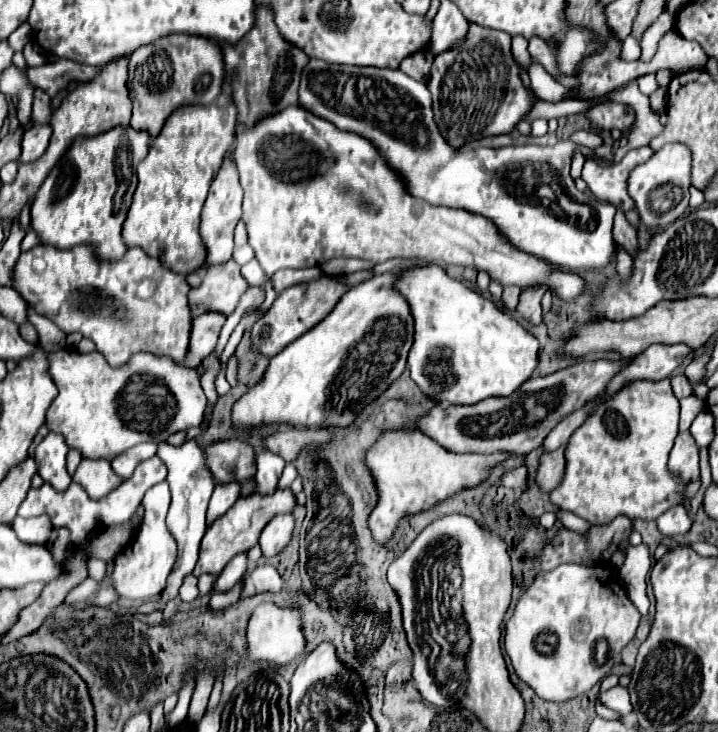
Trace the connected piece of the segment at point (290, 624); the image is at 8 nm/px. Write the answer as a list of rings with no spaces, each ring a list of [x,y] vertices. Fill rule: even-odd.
[[[260,604],[252,612],[252,618],[248,622],[246,646],[248,646],[248,660],[254,664],[264,662],[264,664],[270,664],[274,668],[280,668],[280,666],[290,664],[292,660],[300,658],[306,650],[306,638],[302,632],[300,608],[298,606],[280,608],[276,604]]]

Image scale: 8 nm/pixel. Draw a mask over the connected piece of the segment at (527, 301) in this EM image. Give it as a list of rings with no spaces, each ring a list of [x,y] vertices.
[[[524,288],[522,294],[520,294],[518,312],[530,324],[540,324],[542,322],[542,306],[540,306],[540,300],[542,300],[544,292],[546,292],[546,288]]]

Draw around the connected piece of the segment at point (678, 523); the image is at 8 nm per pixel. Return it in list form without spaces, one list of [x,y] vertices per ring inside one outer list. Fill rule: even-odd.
[[[676,506],[676,508],[670,508],[666,510],[658,520],[658,530],[664,534],[664,536],[678,536],[678,534],[686,534],[692,526],[692,518],[688,514],[688,510],[684,506]]]

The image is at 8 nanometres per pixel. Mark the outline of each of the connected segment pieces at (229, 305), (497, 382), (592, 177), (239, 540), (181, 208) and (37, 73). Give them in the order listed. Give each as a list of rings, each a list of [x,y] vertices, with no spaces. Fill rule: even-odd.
[[[234,260],[208,268],[204,272],[202,284],[192,288],[188,296],[192,318],[200,316],[202,312],[218,312],[230,316],[246,288],[248,282],[242,278],[240,266]]]
[[[440,266],[410,268],[398,272],[398,292],[408,300],[414,316],[414,346],[408,354],[408,370],[422,394],[434,402],[472,406],[492,396],[514,394],[538,366],[538,340],[526,332],[508,312],[502,312],[458,280],[452,280]]]
[[[640,146],[628,150],[626,156],[612,166],[600,166],[594,160],[586,160],[582,168],[582,180],[588,184],[594,198],[606,200],[616,208],[620,208],[622,212],[634,210],[634,202],[626,192],[626,180],[628,174],[636,168],[636,164],[646,162],[650,156],[652,150],[648,146]]]
[[[286,488],[286,490],[276,490],[274,494],[250,494],[250,496],[240,496],[236,500],[236,504],[224,514],[220,516],[204,534],[202,544],[200,544],[200,558],[198,564],[194,568],[194,576],[200,574],[220,574],[222,568],[228,564],[228,560],[240,552],[248,552],[252,546],[258,544],[258,536],[262,532],[262,528],[278,514],[290,514],[296,506],[294,494]]]
[[[194,104],[186,108],[176,108],[170,114],[170,120],[166,120],[162,132],[152,140],[148,156],[142,160],[142,164],[138,164],[138,188],[134,192],[134,200],[122,230],[124,242],[128,246],[140,246],[148,256],[158,258],[166,268],[184,276],[196,272],[202,266],[206,258],[206,250],[202,246],[202,238],[198,232],[200,212],[202,212],[208,188],[216,172],[220,170],[226,152],[234,144],[234,124],[236,124],[234,106],[198,108]]]
[[[56,60],[52,64],[42,64],[26,70],[30,82],[34,86],[40,86],[48,96],[56,96],[62,88],[68,86],[70,80],[76,82],[88,82],[92,80],[102,66],[82,66],[74,64],[72,60]]]

